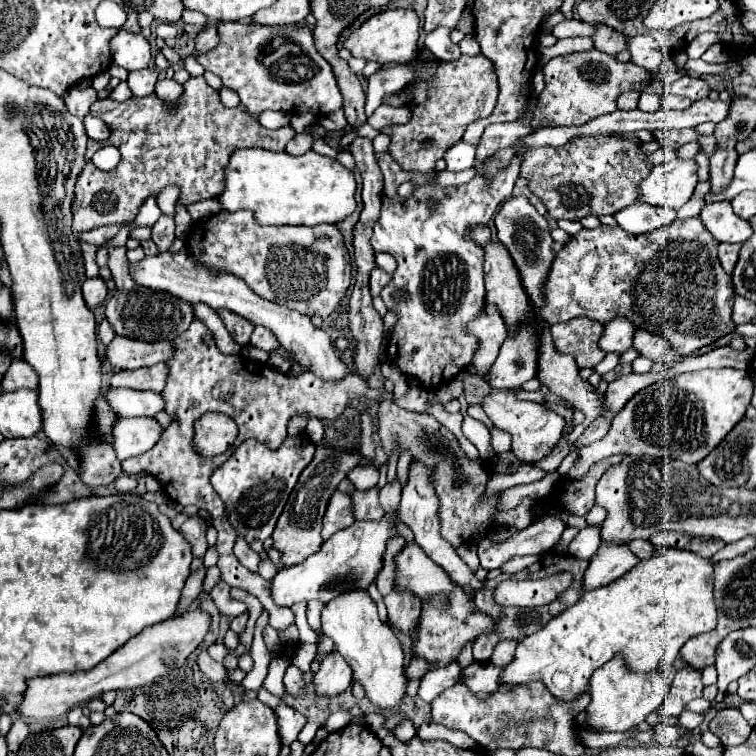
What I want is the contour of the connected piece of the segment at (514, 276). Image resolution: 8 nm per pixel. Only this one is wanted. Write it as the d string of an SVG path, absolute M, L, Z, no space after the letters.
M489 240L483 246L485 262L485 290L487 290L487 302L499 306L499 312L505 318L505 324L519 324L527 316L527 296L519 282L519 272L515 270L515 264L511 262L511 256L507 254L507 248L503 248L501 242Z

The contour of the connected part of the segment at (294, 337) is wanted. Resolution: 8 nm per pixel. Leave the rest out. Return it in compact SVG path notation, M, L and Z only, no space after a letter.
M187 246L175 254L163 252L157 256L145 256L143 260L129 264L129 274L141 286L169 292L177 298L187 300L189 304L203 302L203 304L211 306L213 310L225 308L225 310L231 310L231 312L243 316L245 320L253 322L255 326L265 326L279 338L279 344L291 354L291 358L295 362L299 362L305 370L311 370L311 374L315 374L317 378L321 378L325 382L337 382L337 380L343 380L347 374L351 374L349 366L337 356L335 346L331 348L331 338L325 330L315 328L307 316L303 316L295 310L287 310L287 306L279 306L275 302L265 302L247 284L243 284L243 280L239 280L231 274L215 274L213 270L199 266L199 262L195 262L195 258L191 258L191 250Z

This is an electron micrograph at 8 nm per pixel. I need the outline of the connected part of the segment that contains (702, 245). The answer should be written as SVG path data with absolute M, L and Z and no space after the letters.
M699 218L675 220L667 228L637 236L627 234L619 226L609 228L601 224L593 230L583 228L571 236L571 240L555 256L543 294L547 300L543 318L549 324L557 324L585 316L605 324L615 316L625 316L637 328L645 326L645 330L665 336L681 356L689 356L695 350L713 344L719 336L735 330L735 324L731 322L731 298L735 296L735 290L731 286L731 276L719 266L717 244L719 242L715 242L715 238L703 230Z

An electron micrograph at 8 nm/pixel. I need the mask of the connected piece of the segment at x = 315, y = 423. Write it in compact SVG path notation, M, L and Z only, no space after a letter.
M311 418L305 432L307 432L307 438L309 438L313 444L317 444L317 442L323 438L323 424L321 424L317 418Z

